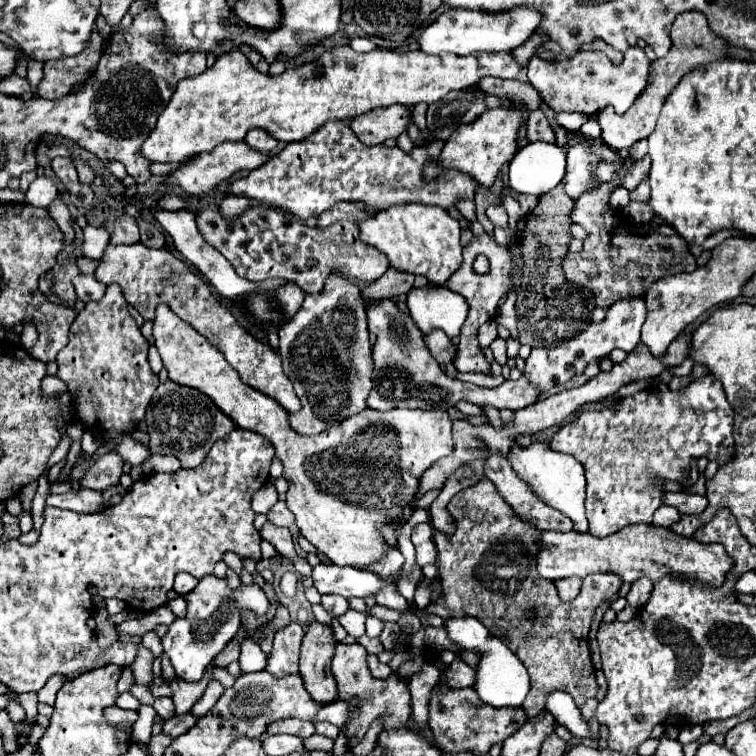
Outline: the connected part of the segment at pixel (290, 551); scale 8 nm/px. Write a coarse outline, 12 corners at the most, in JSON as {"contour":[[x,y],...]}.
{"contour":[[266,521],[262,537],[278,545],[280,555],[294,559],[294,543],[286,527]]}

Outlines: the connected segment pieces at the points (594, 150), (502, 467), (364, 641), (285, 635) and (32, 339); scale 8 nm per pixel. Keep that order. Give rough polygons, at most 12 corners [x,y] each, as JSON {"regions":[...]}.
{"regions":[[[600,139],[568,149],[564,191],[578,199],[622,171]],[[498,453],[484,473],[504,501],[538,529],[572,529]],[[366,635],[358,639],[368,653],[382,653],[380,639],[368,639]],[[298,623],[276,631],[266,671],[298,673],[304,631]],[[26,323],[20,339],[26,349],[38,341],[38,333]]]}

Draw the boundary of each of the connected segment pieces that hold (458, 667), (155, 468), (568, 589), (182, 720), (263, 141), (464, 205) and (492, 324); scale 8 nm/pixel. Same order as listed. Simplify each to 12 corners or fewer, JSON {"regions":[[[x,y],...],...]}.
{"regions":[[[460,657],[444,675],[444,685],[472,687],[474,669]],[[152,454],[143,464],[143,475],[173,473],[181,468],[174,455]],[[567,577],[554,581],[560,599],[578,597],[582,578]],[[176,715],[164,721],[162,733],[182,735],[196,725],[196,717]],[[252,129],[246,141],[252,149],[262,153],[278,145],[272,135],[262,129]],[[470,199],[458,203],[458,211],[472,223],[476,221],[476,203]],[[486,321],[478,329],[478,341],[486,349],[496,335],[496,321]]]}

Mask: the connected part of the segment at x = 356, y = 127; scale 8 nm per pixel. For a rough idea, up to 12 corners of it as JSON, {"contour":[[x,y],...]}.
{"contour":[[402,105],[374,109],[352,119],[364,145],[380,145],[402,135],[412,109]]}

